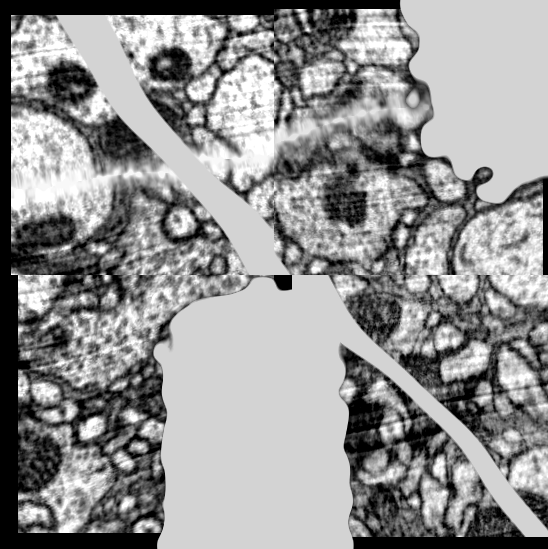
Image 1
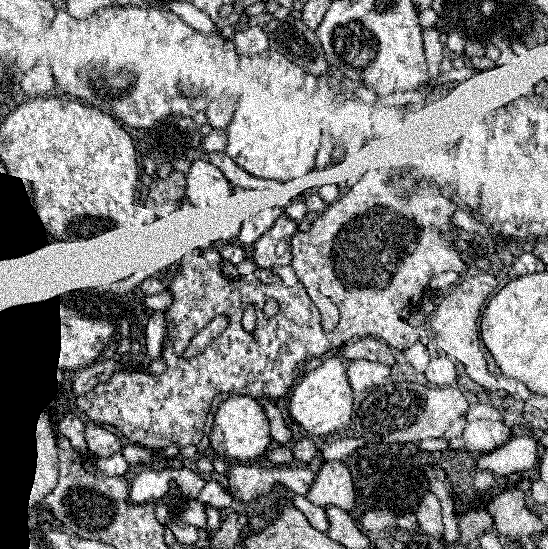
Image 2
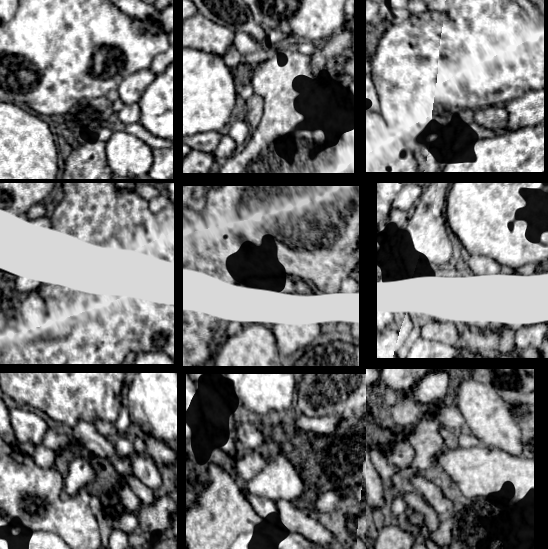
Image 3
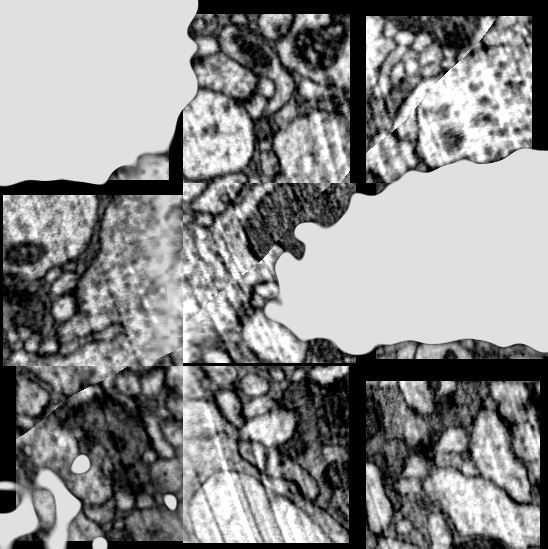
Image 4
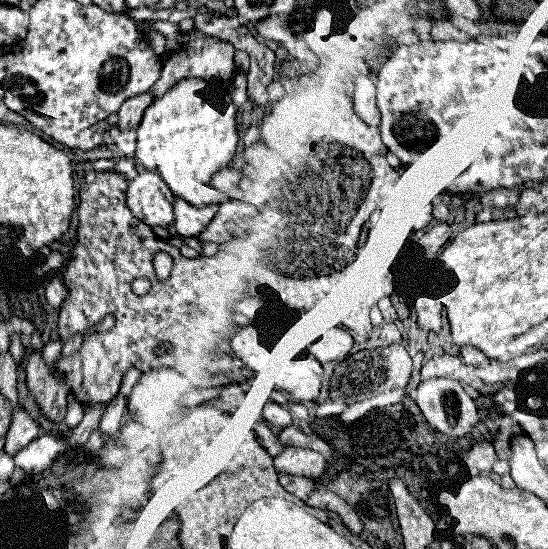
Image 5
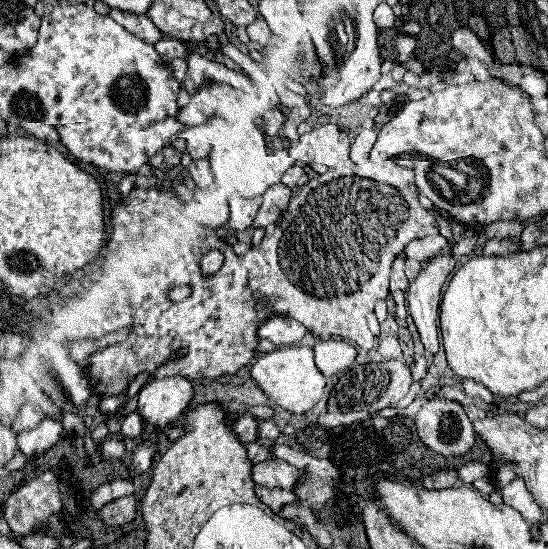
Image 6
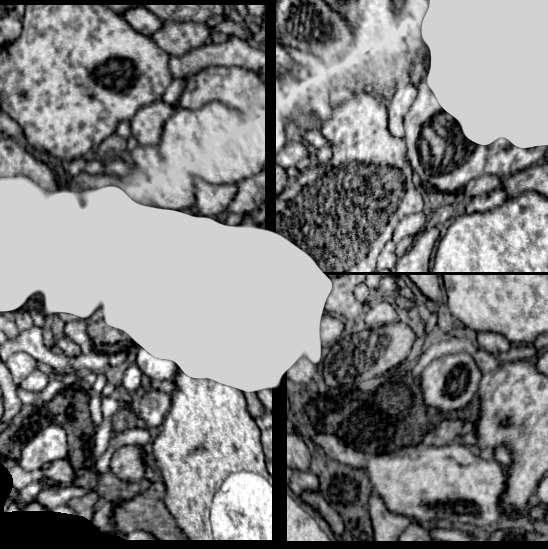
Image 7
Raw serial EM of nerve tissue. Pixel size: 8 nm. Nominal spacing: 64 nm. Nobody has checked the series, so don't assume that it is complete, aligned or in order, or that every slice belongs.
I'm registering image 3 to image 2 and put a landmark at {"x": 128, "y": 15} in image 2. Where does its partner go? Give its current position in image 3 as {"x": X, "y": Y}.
{"x": 47, "y": 9}

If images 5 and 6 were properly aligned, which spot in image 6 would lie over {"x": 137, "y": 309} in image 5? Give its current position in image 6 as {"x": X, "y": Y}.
{"x": 165, "y": 318}

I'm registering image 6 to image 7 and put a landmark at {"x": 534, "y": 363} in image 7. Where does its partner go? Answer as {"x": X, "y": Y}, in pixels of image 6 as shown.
{"x": 523, "y": 415}

